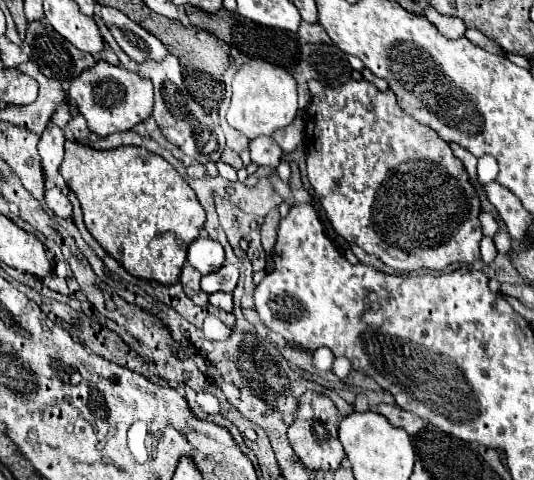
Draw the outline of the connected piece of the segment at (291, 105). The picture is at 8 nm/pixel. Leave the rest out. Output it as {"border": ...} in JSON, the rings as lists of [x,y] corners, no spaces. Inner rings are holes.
{"border":[[[232,58],[232,64],[224,70],[224,76],[222,76],[222,82],[224,82],[224,98],[220,100],[218,104],[218,115],[220,119],[220,110],[224,110],[224,118],[228,118],[228,124],[232,128],[236,128],[238,132],[242,132],[248,140],[254,140],[258,136],[272,136],[274,130],[278,128],[284,128],[288,126],[296,114],[298,114],[298,92],[296,92],[296,82],[294,82],[294,76],[282,68],[282,66],[274,66],[270,62],[264,62],[264,60],[252,60],[248,64],[244,64],[240,70],[237,71],[236,66],[234,65],[234,59]]]}

